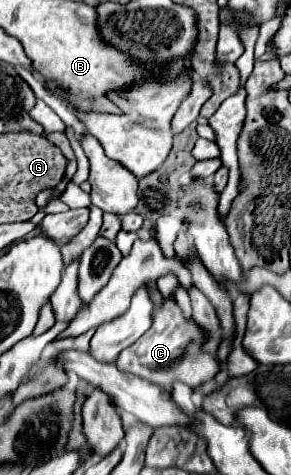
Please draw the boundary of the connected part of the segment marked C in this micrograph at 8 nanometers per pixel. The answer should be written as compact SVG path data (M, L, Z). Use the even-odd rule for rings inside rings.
M167 296L153 310L153 328L149 328L133 346L125 348L117 356L115 364L123 372L131 372L157 384L167 394L173 392L175 382L183 382L189 388L195 388L203 382L213 380L219 370L217 354L205 352L207 340L207 332L193 318L185 318L175 298Z

